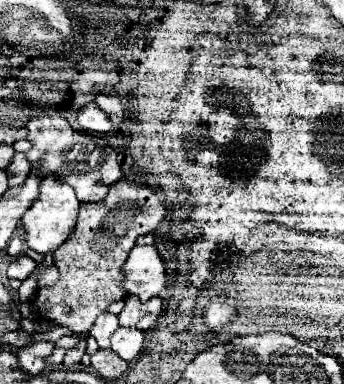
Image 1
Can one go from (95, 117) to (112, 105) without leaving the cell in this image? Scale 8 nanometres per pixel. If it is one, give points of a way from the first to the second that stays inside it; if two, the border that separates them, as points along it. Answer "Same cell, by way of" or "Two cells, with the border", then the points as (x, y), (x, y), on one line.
Two cells, with the border (95, 102), (105, 112), (105, 114), (109, 116), (109, 120), (112, 120), (112, 132)

